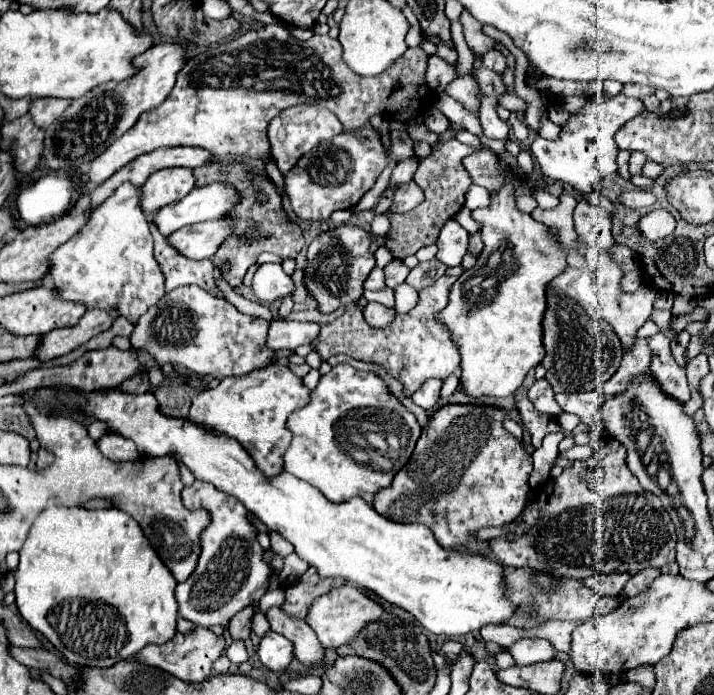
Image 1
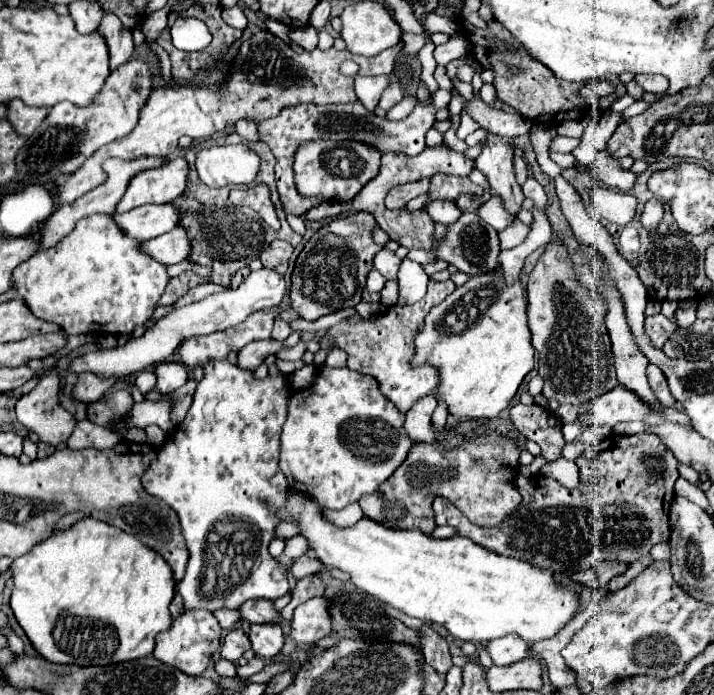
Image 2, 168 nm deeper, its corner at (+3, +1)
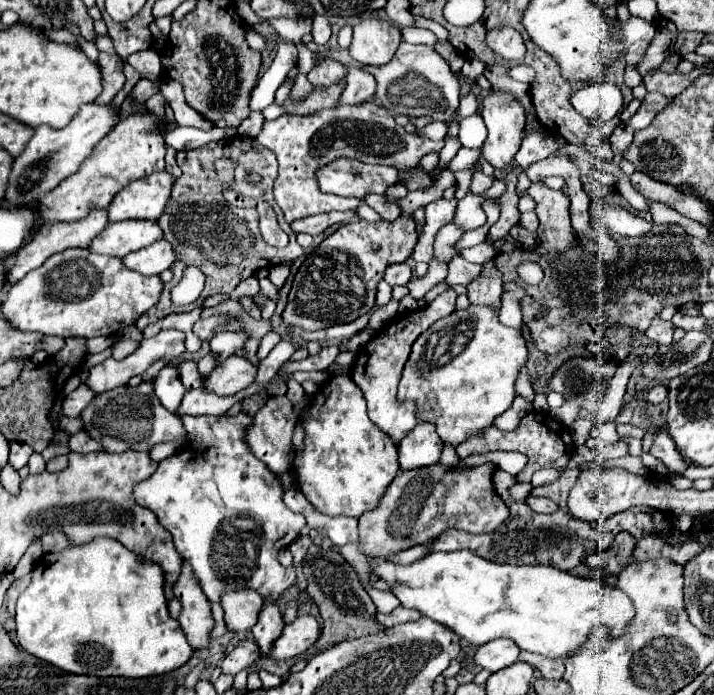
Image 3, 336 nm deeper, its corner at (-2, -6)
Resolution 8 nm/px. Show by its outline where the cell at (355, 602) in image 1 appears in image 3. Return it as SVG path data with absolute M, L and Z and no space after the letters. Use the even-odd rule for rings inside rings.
M299 616L291 624L287 624L281 636L273 642L267 658L273 660L287 660L293 656L303 654L309 646L315 644L319 638L319 622L313 616Z

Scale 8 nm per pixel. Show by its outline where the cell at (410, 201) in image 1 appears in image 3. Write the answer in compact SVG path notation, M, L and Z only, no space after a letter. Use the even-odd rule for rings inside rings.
M373 194L373 196L367 196L365 202L381 216L381 220L389 220L389 222L391 222L391 220L395 220L395 218L401 214L397 202L389 202L387 196L377 196L377 194Z

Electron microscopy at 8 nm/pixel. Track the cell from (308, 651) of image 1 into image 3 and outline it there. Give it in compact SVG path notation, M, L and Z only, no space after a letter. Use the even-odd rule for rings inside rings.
M243 588L241 592L227 592L221 596L221 606L227 632L243 632L255 626L263 600L257 592L251 592L251 588Z

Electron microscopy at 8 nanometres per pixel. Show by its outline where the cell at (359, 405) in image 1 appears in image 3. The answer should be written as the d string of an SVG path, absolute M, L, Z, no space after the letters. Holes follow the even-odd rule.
M331 376L329 382L315 392L311 416L305 420L305 450L295 458L297 488L321 514L359 518L379 504L383 492L399 474L397 456L397 446L369 420L367 404L357 384L353 384L349 376Z

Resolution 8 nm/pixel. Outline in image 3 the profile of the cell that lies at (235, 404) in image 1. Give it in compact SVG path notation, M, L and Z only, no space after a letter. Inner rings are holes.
M183 414L183 428L191 434L189 444L185 446L187 450L167 458L165 464L159 462L155 474L133 488L135 502L155 512L159 524L171 532L179 556L193 566L209 602L219 602L225 592L243 590L247 586L265 598L279 598L295 582L295 568L283 568L277 562L277 552L287 548L299 536L305 526L305 516L291 512L283 504L281 498L285 488L241 440L251 420L253 418L247 414L231 418Z

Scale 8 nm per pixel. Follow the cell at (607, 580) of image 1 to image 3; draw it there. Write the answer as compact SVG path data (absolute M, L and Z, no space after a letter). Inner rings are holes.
M621 532L619 536L615 536L613 544L605 552L605 572L619 574L623 570L623 562L627 560L627 556L633 554L633 548L635 540L633 536L629 536L629 532Z

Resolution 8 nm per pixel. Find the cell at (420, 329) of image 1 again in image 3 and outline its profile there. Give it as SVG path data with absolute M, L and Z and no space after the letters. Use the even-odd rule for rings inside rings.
M449 288L447 292L437 296L429 306L425 306L421 310L415 310L415 312L399 314L393 322L389 322L375 338L371 338L361 348L361 352L357 354L357 360L355 360L353 368L351 368L351 378L363 390L363 398L367 400L367 414L369 414L369 418L395 444L399 444L417 426L415 404L413 402L399 404L397 402L397 384L399 384L399 378L401 378L403 364L407 362L411 346L419 338L419 334L429 330L437 320L449 316L455 310L455 298L457 298L455 290Z

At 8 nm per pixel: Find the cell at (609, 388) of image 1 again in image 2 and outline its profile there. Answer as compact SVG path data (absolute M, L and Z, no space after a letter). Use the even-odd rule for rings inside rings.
M654 315L648 317L644 321L644 333L646 337L652 341L652 345L656 345L656 349L664 347L664 341L668 341L668 337L678 329L676 323L670 323L664 315ZM650 321L660 321L660 323L650 323Z

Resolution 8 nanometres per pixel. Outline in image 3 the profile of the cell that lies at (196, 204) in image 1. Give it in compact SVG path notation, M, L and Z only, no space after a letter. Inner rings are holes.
M125 220L107 224L105 230L95 236L89 244L89 252L107 254L115 258L123 258L129 252L141 250L157 240L161 240L161 228L151 220Z

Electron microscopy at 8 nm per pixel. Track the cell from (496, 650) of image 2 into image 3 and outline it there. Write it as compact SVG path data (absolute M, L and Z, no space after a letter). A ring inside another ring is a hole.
M493 640L489 644L483 644L475 652L475 664L479 664L483 670L497 672L513 662L519 660L519 648L513 644L513 640Z

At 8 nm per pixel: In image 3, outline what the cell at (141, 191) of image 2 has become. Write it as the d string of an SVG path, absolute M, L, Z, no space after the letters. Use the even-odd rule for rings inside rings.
M157 172L145 176L145 180L135 180L117 192L109 204L109 222L121 220L157 220L171 198L171 188L175 180L167 172Z

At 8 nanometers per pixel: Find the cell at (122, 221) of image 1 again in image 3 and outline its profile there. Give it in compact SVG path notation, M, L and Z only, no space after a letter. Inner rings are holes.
M69 248L65 252L51 256L43 266L39 266L37 270L31 270L23 280L13 284L7 292L7 298L1 304L1 314L13 328L25 330L25 332L41 332L41 334L51 334L61 338L111 336L111 334L119 334L117 330L123 330L129 324L135 324L145 310L157 304L161 290L163 290L163 282L159 276L143 276L139 272L133 272L123 266L121 258L91 254L79 248Z

